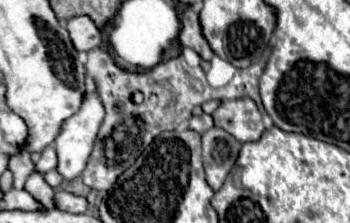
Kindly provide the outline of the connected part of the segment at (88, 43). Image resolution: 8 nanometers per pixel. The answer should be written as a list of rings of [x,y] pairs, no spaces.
[[[73,17],[67,21],[67,31],[77,51],[91,51],[101,45],[101,31],[89,17]]]

